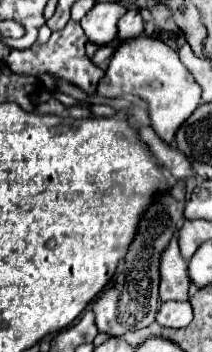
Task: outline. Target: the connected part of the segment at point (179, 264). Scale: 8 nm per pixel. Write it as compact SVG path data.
M176 237L170 241L168 249L162 255L160 263L160 299L162 301L186 301L188 299L188 289L190 289L190 275L186 269L186 261L180 255L178 241Z

